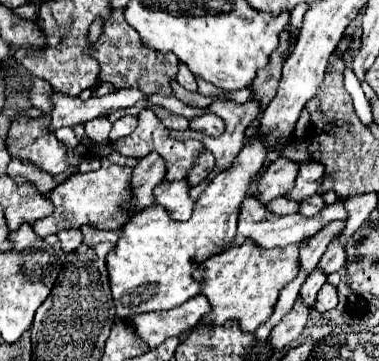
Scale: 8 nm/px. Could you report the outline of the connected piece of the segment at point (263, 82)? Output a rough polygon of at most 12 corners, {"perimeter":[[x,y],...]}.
{"perimeter":[[287,25],[281,45],[257,71],[251,101],[261,111],[271,103],[281,79],[283,61],[291,55],[297,35]]}

